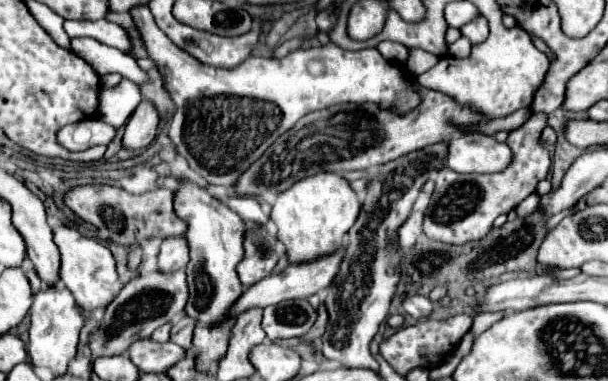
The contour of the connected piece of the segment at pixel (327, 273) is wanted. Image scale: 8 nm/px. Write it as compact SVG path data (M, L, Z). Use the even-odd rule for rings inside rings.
M342 250L324 256L322 260L316 260L314 264L292 264L284 272L276 276L266 276L258 284L252 284L242 292L242 296L232 304L232 320L238 318L238 314L250 310L250 308L266 308L270 304L280 304L284 300L298 300L298 298L310 298L312 294L318 294L330 286L330 280L338 274L338 264L342 260Z

